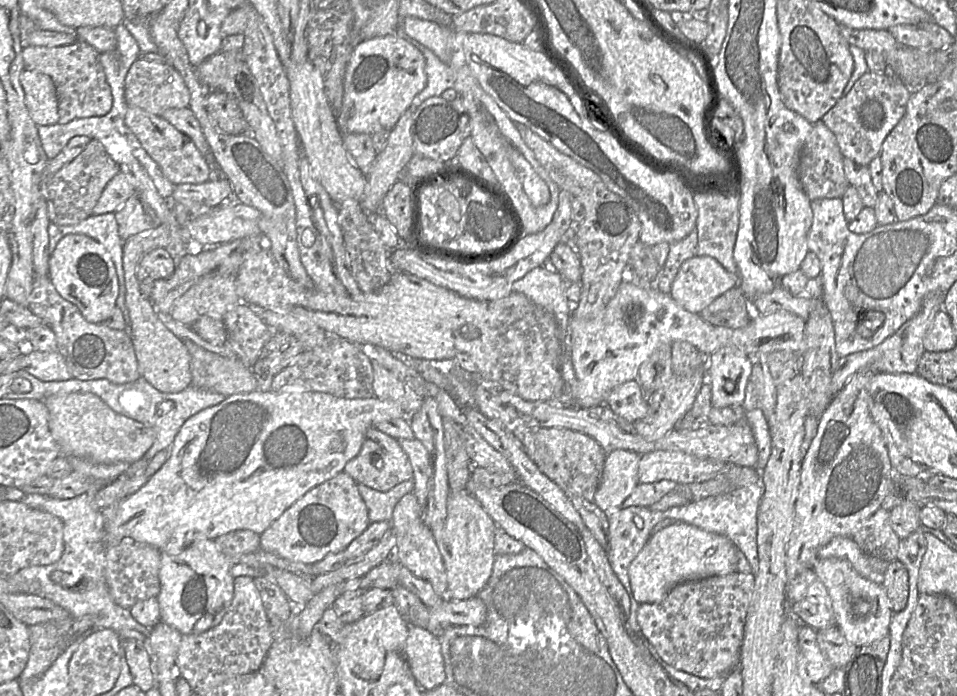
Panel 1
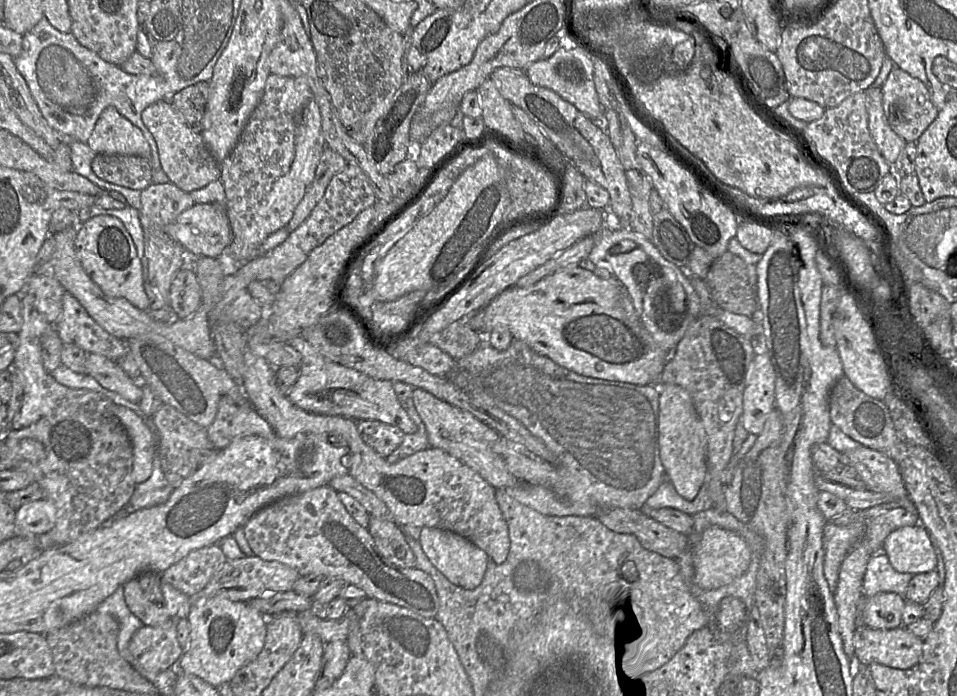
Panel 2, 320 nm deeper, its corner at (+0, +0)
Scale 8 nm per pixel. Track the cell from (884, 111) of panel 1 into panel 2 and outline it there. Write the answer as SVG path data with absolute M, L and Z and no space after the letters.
M894 67L881 86L883 108L893 131L906 142L917 141L924 131L937 118L938 109L931 100L926 86L898 67Z

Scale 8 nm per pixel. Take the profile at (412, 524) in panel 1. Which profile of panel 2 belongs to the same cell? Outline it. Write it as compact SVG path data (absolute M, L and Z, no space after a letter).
M423 527L418 541L431 563L454 585L472 590L482 582L490 558L469 540L450 531Z

